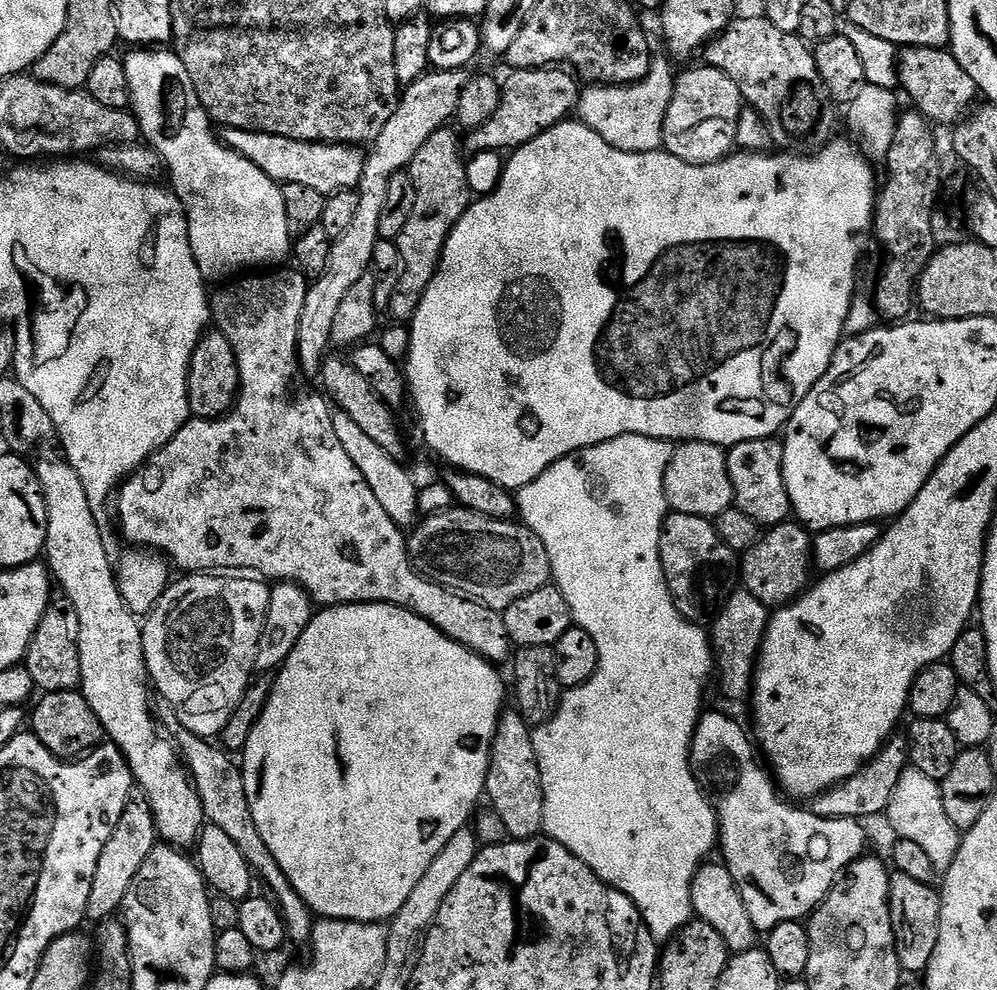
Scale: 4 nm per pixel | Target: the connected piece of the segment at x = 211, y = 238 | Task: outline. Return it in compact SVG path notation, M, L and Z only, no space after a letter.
M132 50L129 52L132 53L129 56L125 55L123 61L126 66L126 82L130 84L130 111L140 123L141 137L146 141L148 147L154 149L160 156L163 167L167 169L167 172L169 168L168 176L172 179L172 184L170 183L171 191L175 192L176 197L180 200L180 205L184 208L184 213L188 216L188 245L192 248L196 265L205 281L220 280L219 282L222 282L243 273L245 270L260 270L265 266L283 265L287 261L284 259L287 256L289 259L290 253L293 251L294 236L293 233L288 231L288 215L286 214L286 202L282 202L281 185L274 183L266 174L262 174L262 170L258 170L258 166L254 166L254 162L242 158L242 154L238 154L234 149L229 148L217 133L216 136L212 133L212 128L214 129L213 121L210 119L208 111L200 105L200 99L194 90L194 82L190 82L190 74L186 74L186 66L175 51Z

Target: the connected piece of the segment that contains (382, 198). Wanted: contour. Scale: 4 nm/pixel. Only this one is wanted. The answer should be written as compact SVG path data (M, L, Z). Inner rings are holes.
M429 70L425 72L422 78L418 78L413 84L407 85L401 91L394 114L390 114L390 122L386 122L386 126L382 126L382 134L378 134L378 138L372 141L367 149L360 183L355 189L358 194L358 210L350 221L350 227L337 240L332 241L330 259L326 262L326 270L323 276L315 277L311 281L306 294L306 306L302 306L302 319L298 322L296 358L299 371L303 375L305 372L306 375L313 376L313 378L319 377L320 369L324 367L324 361L329 355L328 348L333 347L334 317L338 315L338 306L346 299L347 292L358 283L358 278L365 276L372 268L374 246L381 240L378 222L382 222L382 206L386 203L386 189L390 186L390 178L394 178L394 174L405 171L408 165L411 164L414 154L418 154L418 150L422 150L422 146L426 146L430 134L434 134L439 128L445 127L455 117L458 110L458 98L462 96L462 86L466 86L468 78L469 73L464 70L454 72Z

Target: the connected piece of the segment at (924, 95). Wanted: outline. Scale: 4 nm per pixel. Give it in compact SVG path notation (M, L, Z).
M904 48L898 56L898 84L901 89L904 87L905 94L913 100L911 103L915 109L936 126L952 126L965 119L978 100L974 78L962 70L951 51L943 48Z

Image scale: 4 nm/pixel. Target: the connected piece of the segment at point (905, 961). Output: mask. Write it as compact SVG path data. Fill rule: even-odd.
M893 871L890 878L890 918L901 969L905 973L923 974L930 966L930 958L934 958L934 946L938 946L938 930L942 922L940 892L931 884L917 882L906 874Z

